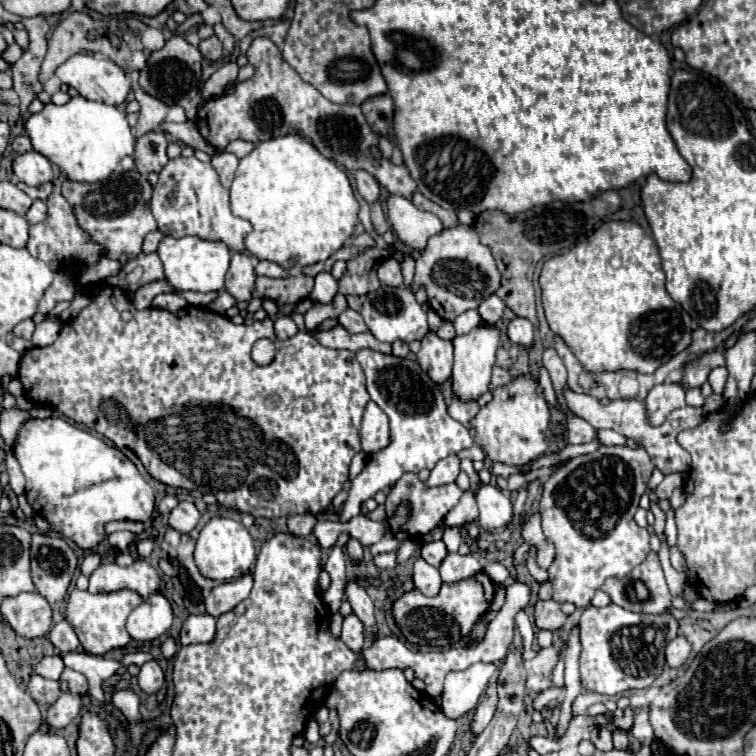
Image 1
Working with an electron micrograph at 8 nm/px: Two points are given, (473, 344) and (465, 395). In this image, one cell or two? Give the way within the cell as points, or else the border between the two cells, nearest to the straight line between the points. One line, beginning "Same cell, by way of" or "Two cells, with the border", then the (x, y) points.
Same cell, by way of (475, 370)

